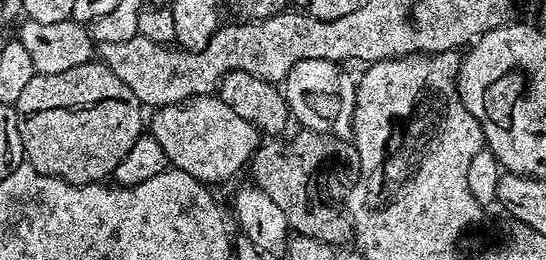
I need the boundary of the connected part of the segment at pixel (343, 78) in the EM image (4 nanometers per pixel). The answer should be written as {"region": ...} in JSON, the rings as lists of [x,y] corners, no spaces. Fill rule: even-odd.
{"region":[[[301,60],[289,68],[289,76],[281,83],[283,98],[292,119],[299,121],[304,130],[316,130],[318,134],[334,134],[344,140],[352,137],[351,121],[355,111],[356,79],[350,69],[329,60]]]}

